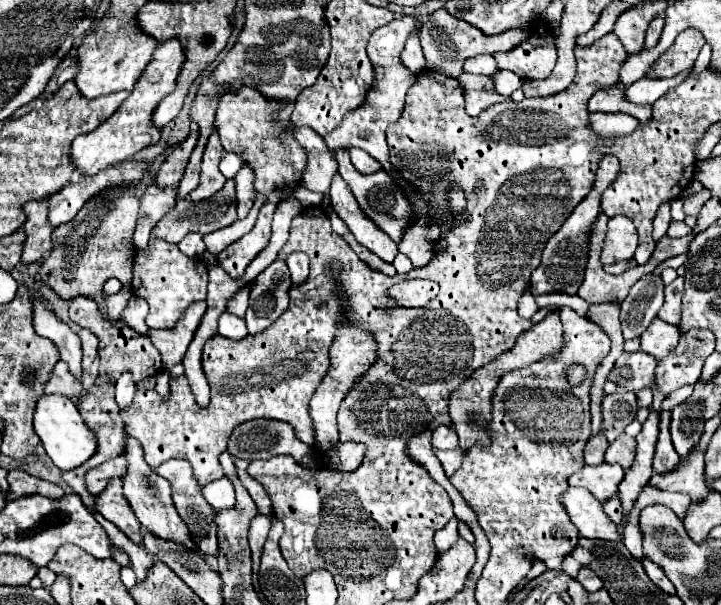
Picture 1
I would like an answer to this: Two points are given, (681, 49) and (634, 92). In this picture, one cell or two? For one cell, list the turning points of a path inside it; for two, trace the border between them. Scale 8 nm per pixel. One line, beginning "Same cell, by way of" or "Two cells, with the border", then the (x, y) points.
Two cells, with the border (647, 78), (650, 78), (651, 80), (666, 80), (666, 78), (677, 77), (678, 74), (687, 71), (690, 72)

